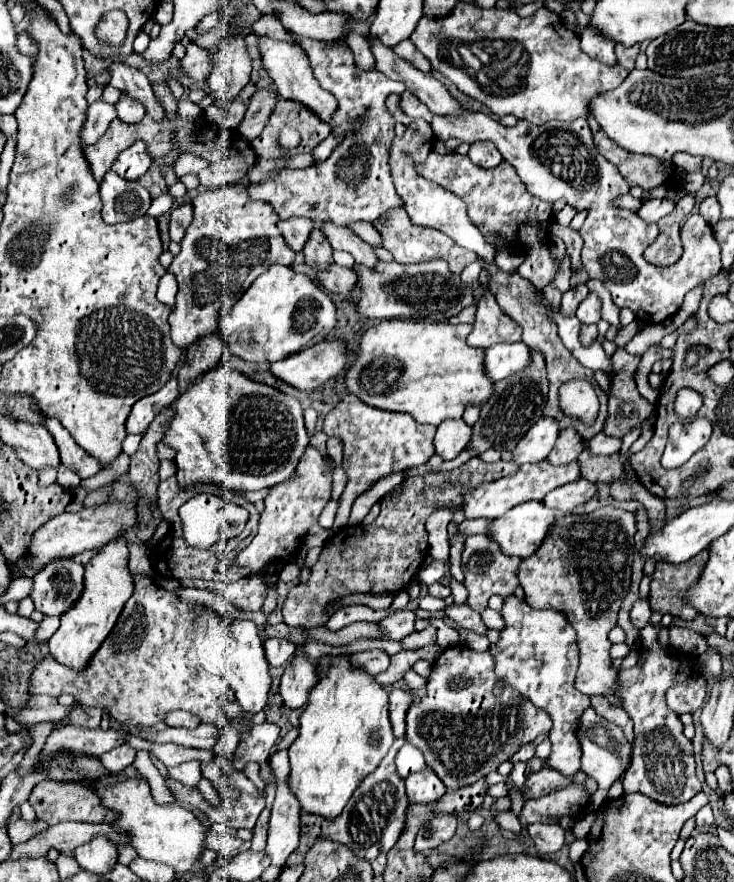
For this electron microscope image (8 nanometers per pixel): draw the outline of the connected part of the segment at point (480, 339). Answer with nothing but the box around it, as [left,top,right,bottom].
[467,273,521,349]

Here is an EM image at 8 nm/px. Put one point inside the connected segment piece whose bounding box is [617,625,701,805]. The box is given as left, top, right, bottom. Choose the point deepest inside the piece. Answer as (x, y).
(662, 768)

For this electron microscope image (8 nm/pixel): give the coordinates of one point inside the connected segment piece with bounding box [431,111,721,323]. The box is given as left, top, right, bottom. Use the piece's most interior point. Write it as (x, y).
(556, 161)

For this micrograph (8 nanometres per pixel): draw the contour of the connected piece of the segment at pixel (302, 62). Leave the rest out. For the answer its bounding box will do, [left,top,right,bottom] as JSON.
[259,37,337,123]

